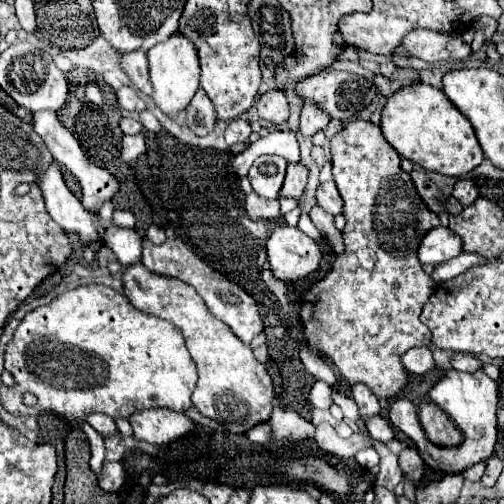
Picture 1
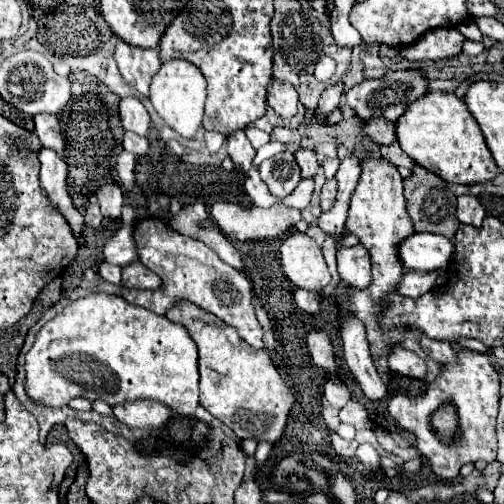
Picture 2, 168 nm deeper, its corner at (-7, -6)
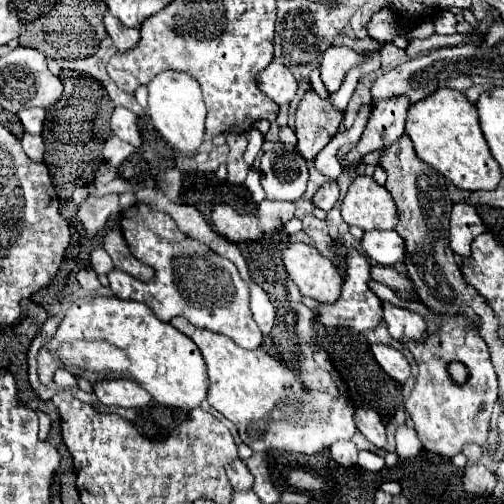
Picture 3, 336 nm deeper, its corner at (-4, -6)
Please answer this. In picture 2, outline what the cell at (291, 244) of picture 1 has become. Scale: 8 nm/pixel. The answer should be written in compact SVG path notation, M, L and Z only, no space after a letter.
M296 232L282 242L280 263L290 281L310 292L320 292L332 278L320 246L302 232Z

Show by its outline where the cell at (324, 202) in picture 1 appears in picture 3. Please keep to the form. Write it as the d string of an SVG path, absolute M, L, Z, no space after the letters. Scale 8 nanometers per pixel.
M325 182L317 192L315 192L315 196L313 196L313 204L317 206L317 208L321 208L321 210L331 210L333 206L335 206L335 202L337 202L337 198L339 198L339 186L337 186L337 182Z

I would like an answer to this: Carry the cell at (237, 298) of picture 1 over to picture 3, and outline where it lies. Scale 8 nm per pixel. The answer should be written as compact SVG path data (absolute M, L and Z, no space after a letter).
M135 204L121 216L121 232L131 254L143 264L149 264L155 270L155 276L151 282L139 282L111 270L109 288L117 298L147 304L163 322L169 322L173 316L183 316L197 328L207 328L233 338L241 348L255 350L261 346L263 336L249 308L249 286L239 278L233 262L185 236L169 214L151 210L145 204Z

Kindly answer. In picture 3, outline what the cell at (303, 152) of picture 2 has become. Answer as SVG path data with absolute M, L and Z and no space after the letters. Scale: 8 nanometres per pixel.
M313 90L303 96L297 108L297 152L311 162L319 150L335 134L343 114L331 106L329 100L321 100Z

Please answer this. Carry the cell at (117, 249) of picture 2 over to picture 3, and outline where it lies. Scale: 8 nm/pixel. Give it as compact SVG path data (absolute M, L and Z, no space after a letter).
M97 248L91 252L91 268L97 274L109 274L109 270L113 270L113 262L103 248Z

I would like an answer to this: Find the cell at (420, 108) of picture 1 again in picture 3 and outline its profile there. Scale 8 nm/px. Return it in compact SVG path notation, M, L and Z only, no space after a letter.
M439 88L429 98L409 106L405 134L411 138L417 158L439 170L461 190L493 190L503 178L479 128L477 108L459 90Z

